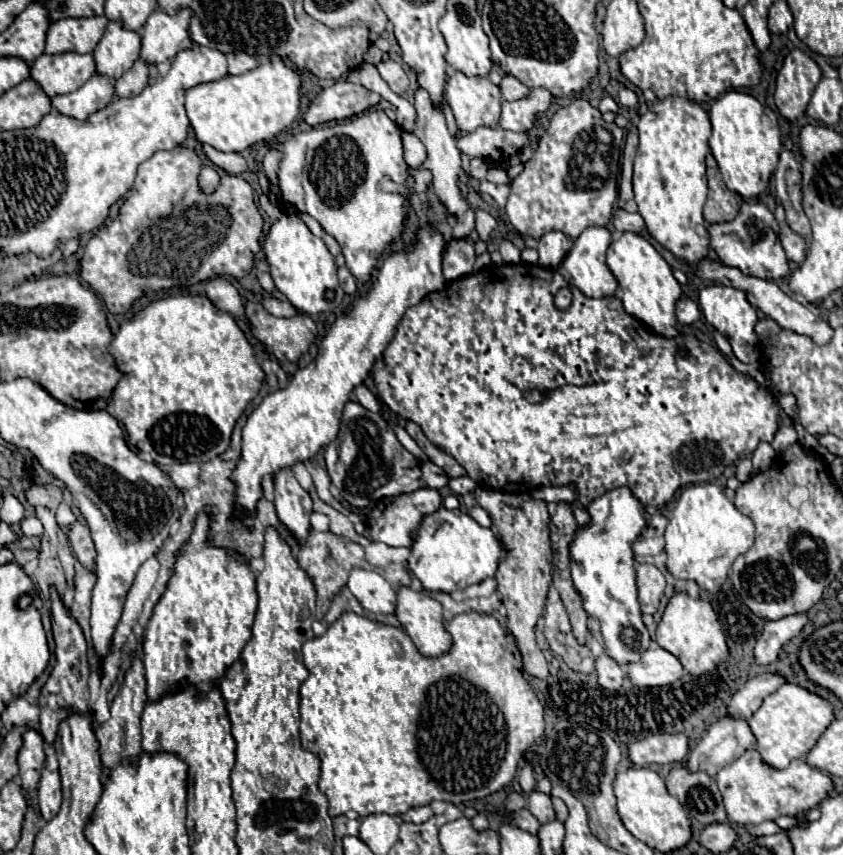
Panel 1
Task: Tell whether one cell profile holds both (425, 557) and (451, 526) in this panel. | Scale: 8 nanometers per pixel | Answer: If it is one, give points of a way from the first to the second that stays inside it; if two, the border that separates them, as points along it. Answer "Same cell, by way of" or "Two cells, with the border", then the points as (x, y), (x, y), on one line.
Same cell, by way of (439, 541)

